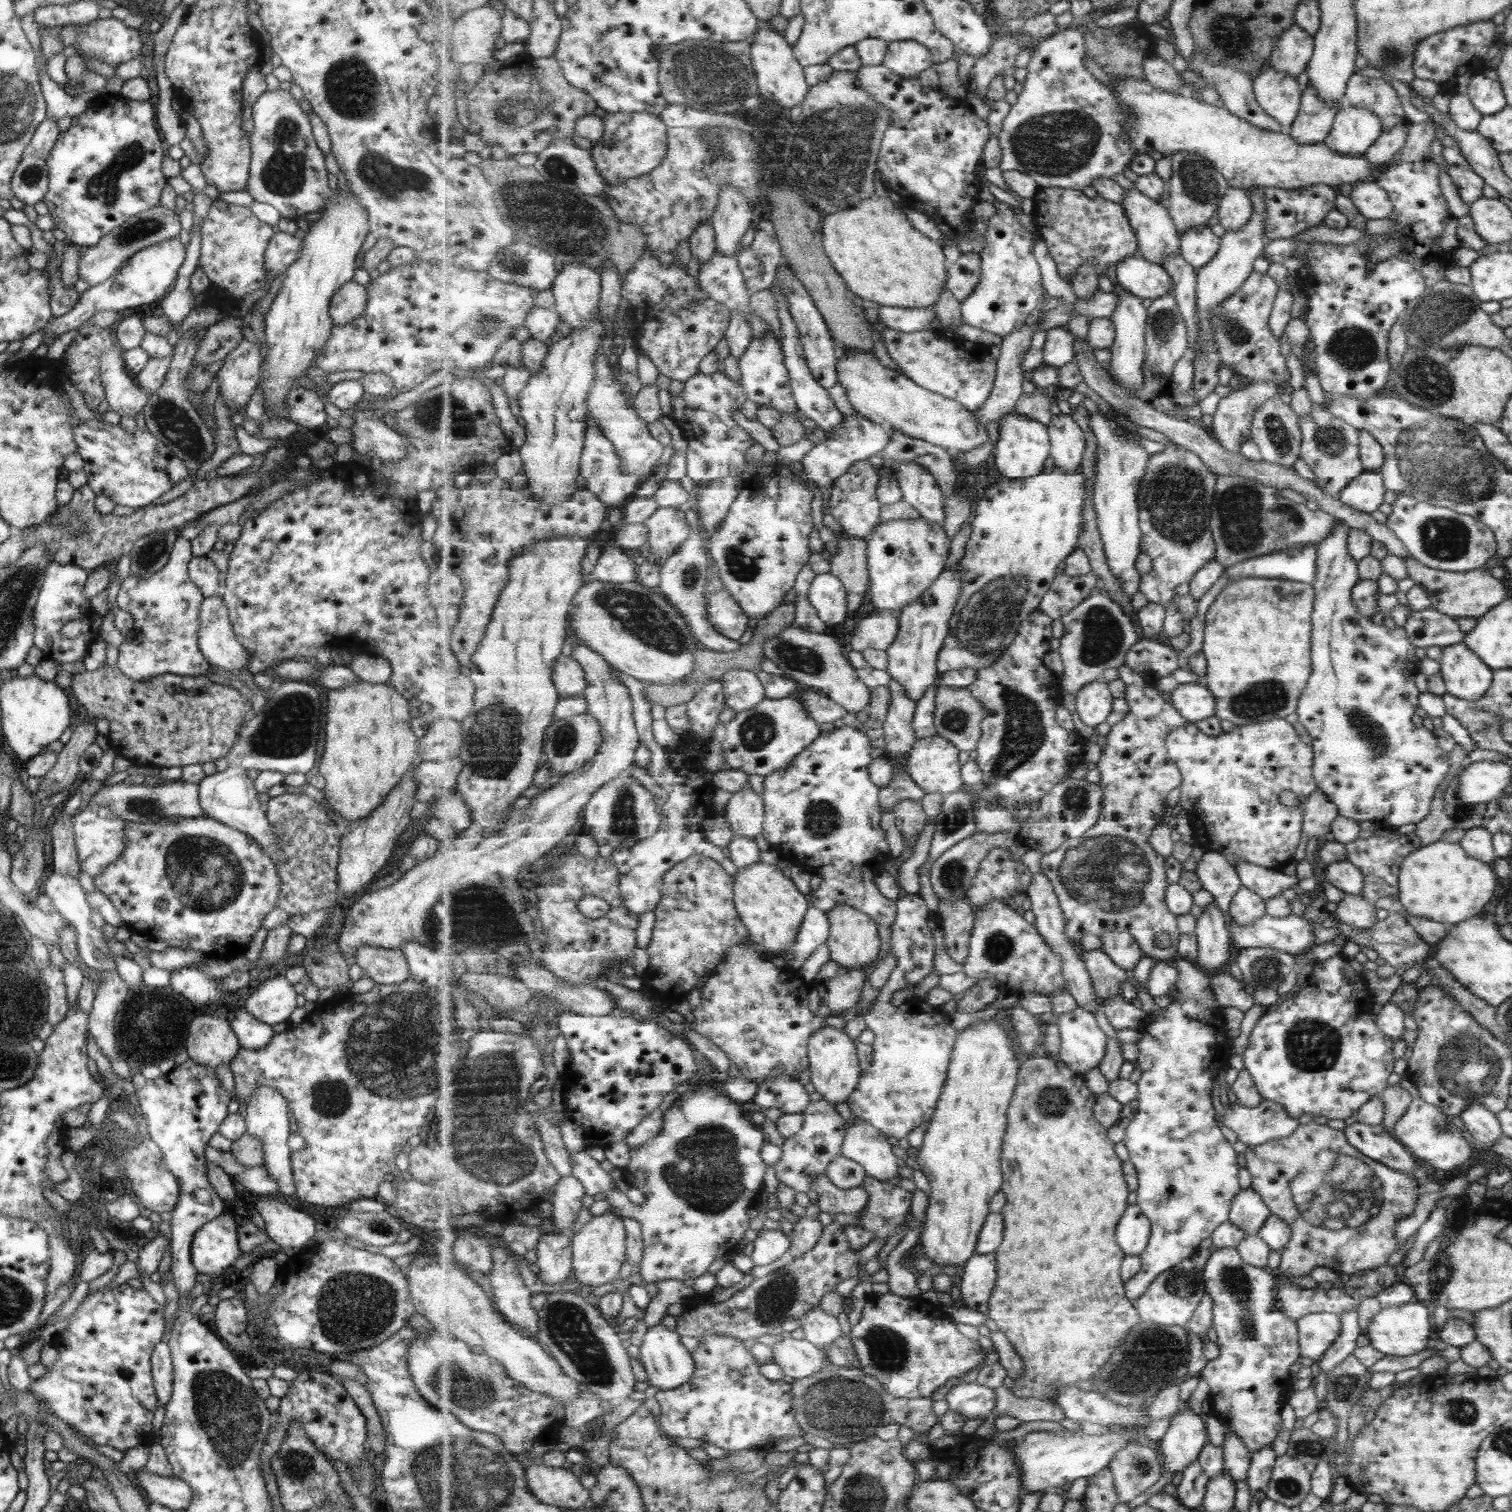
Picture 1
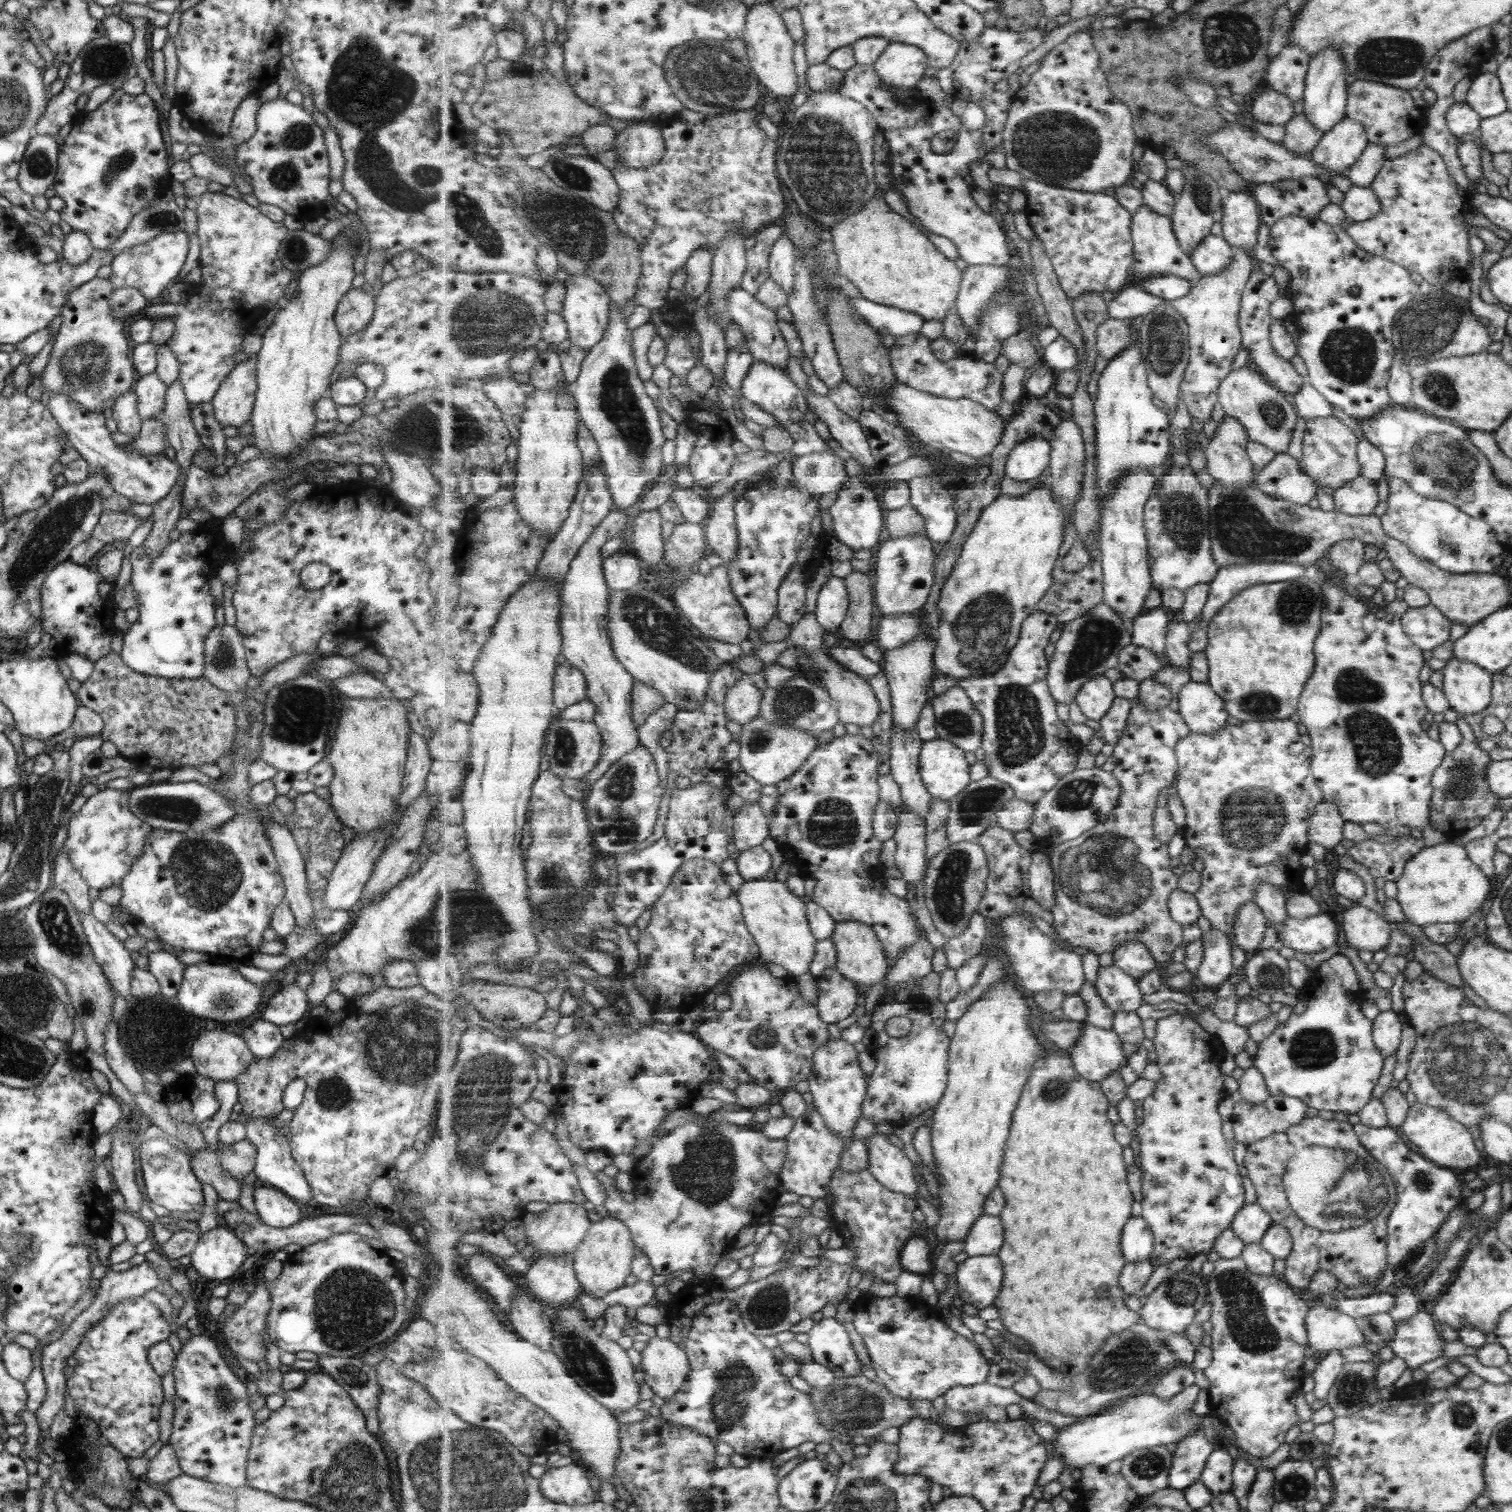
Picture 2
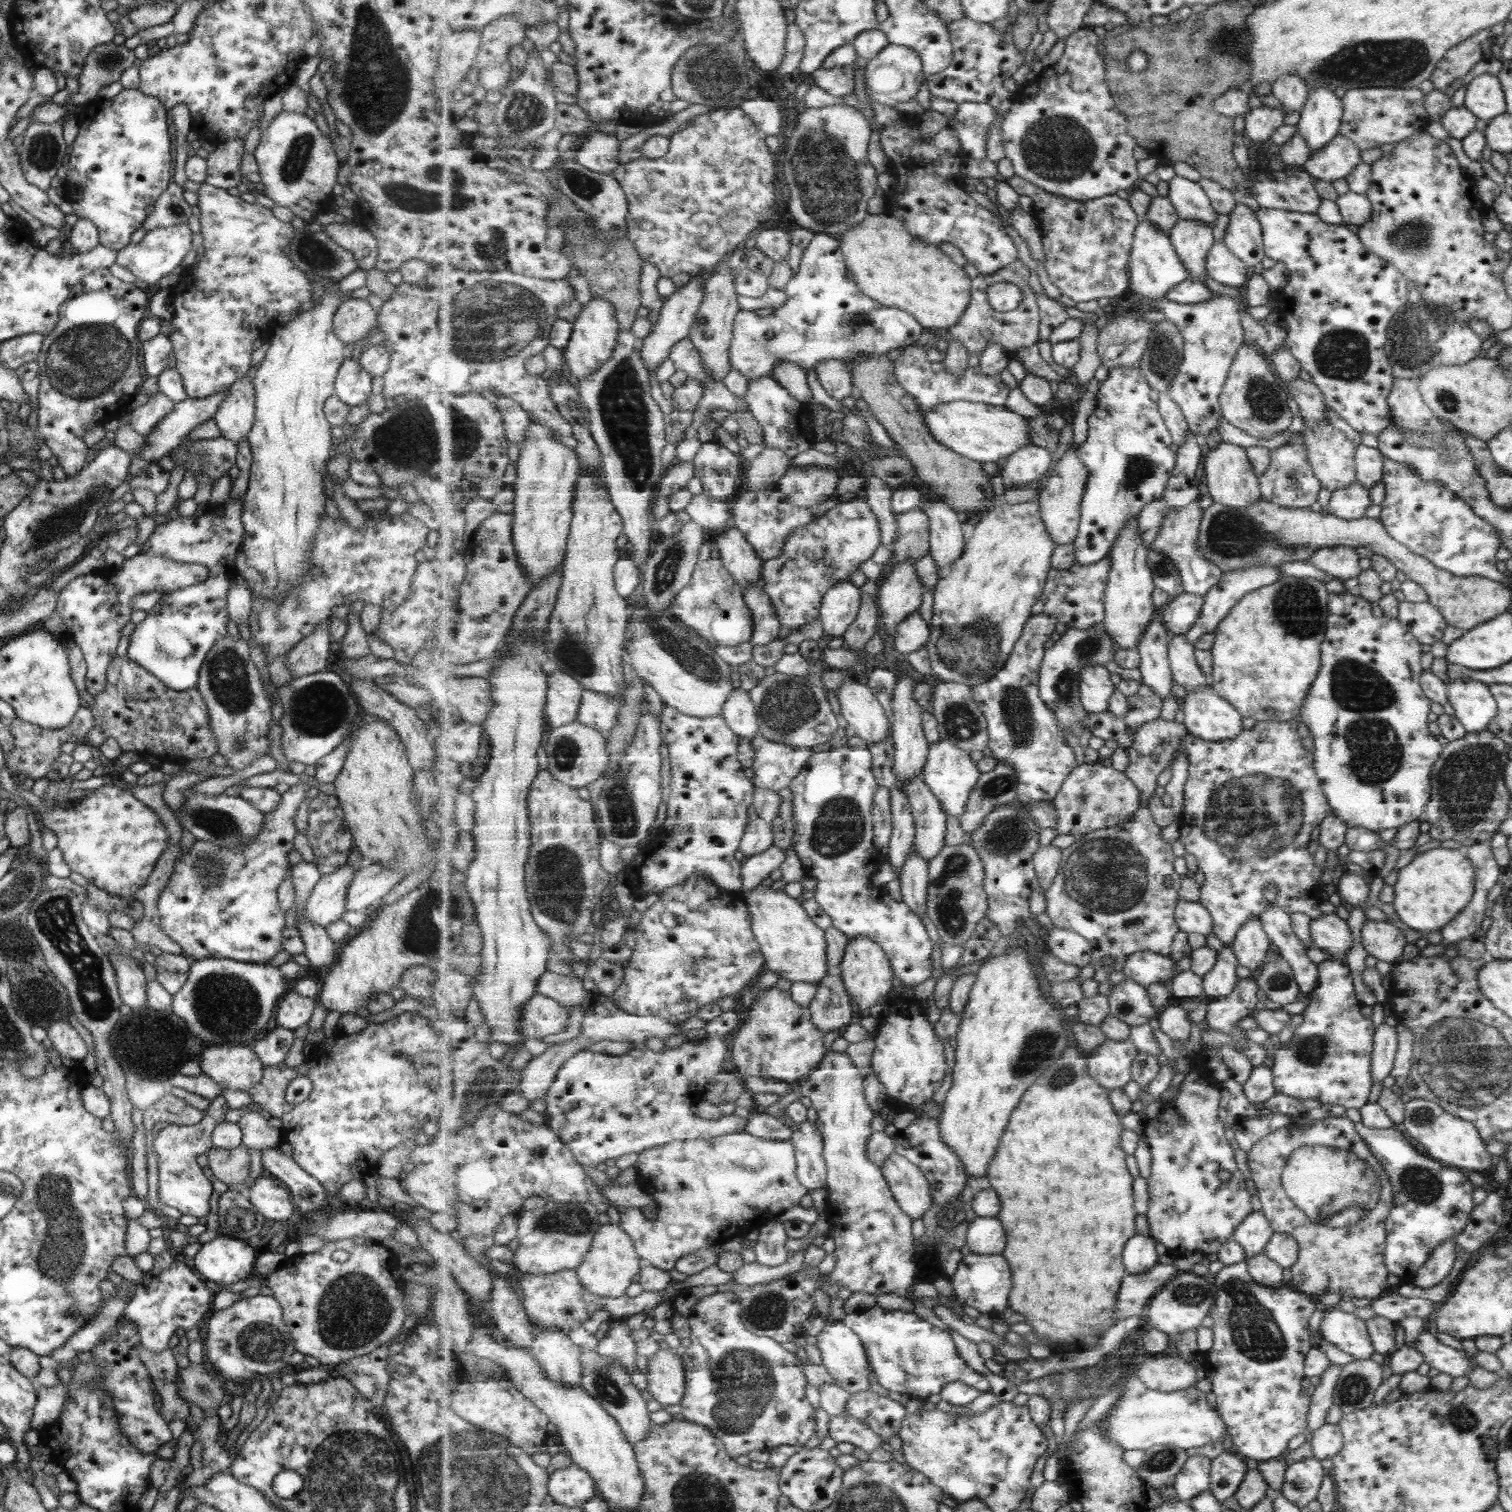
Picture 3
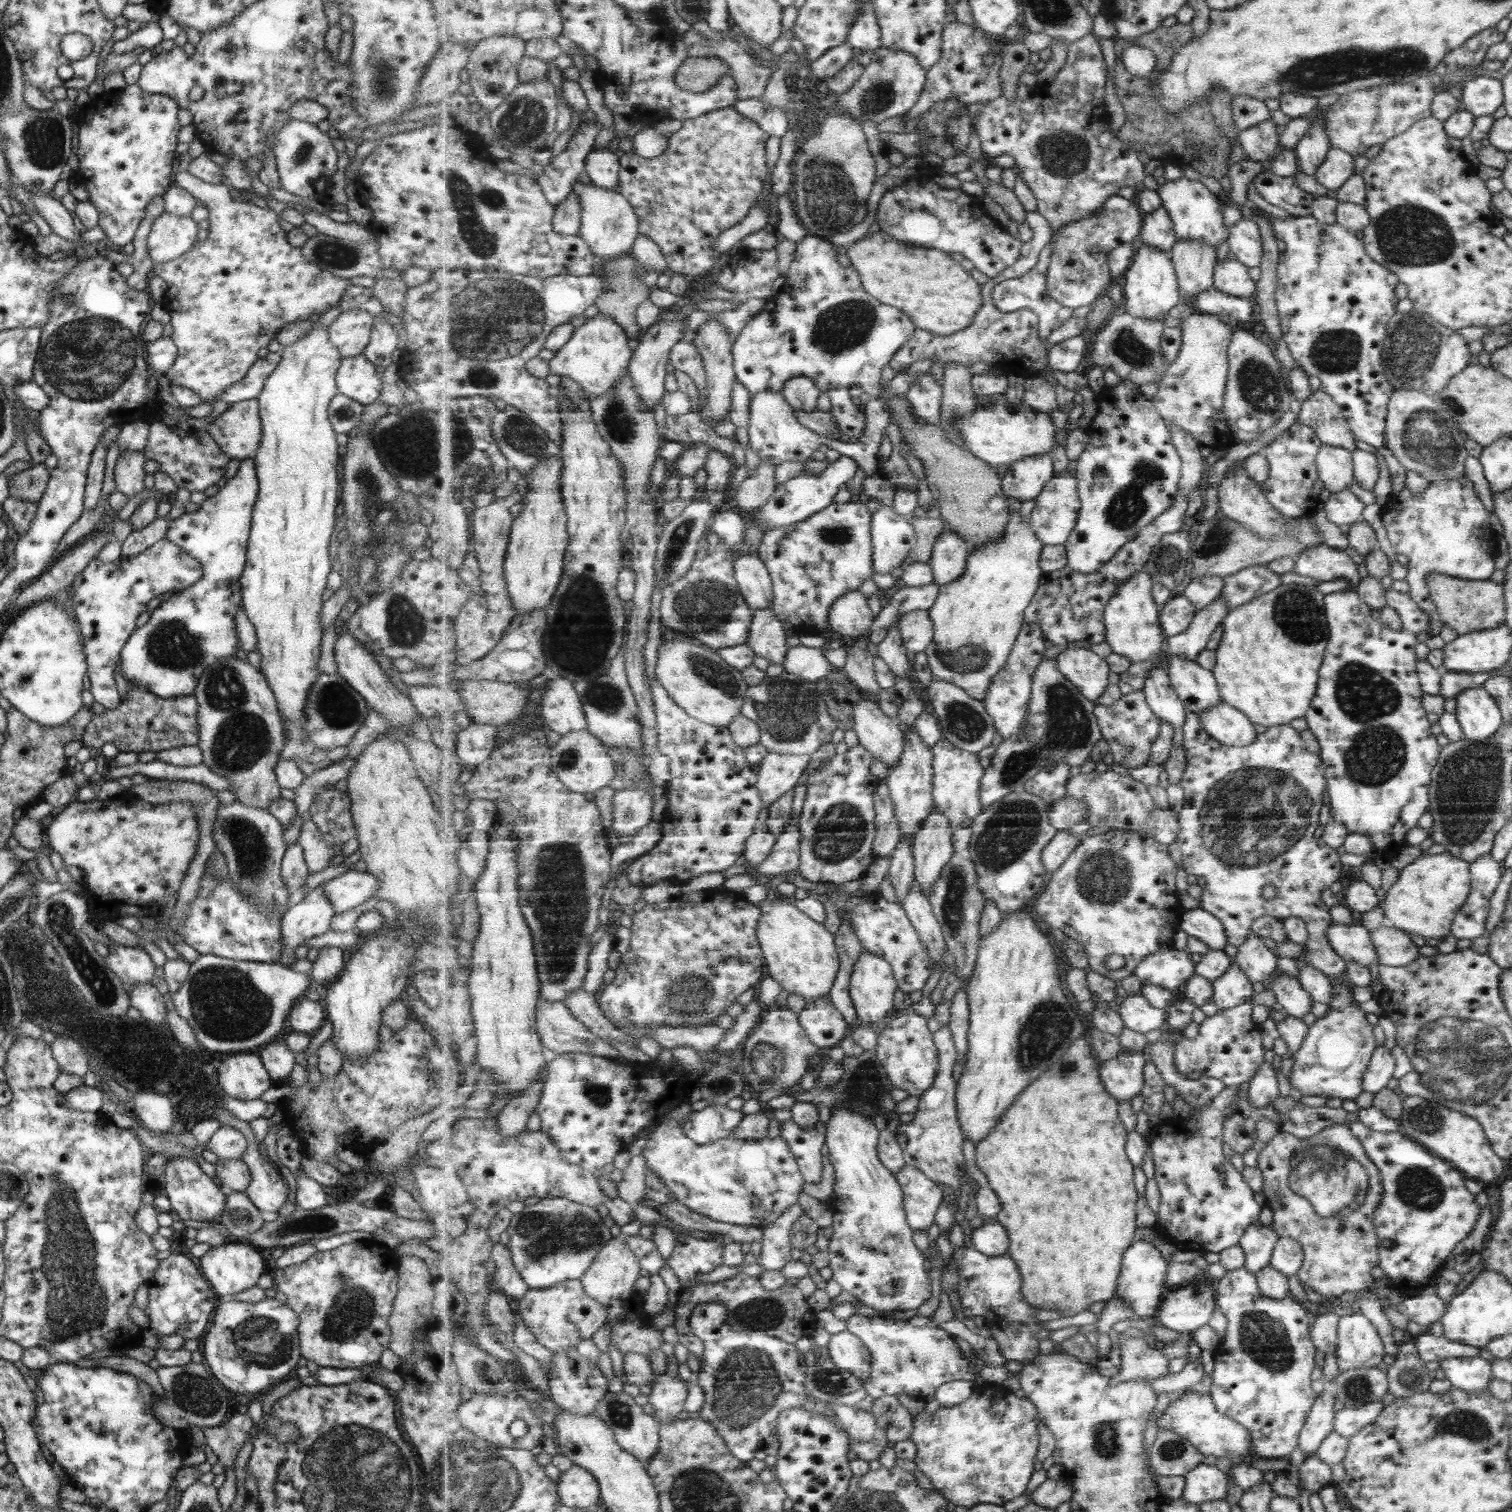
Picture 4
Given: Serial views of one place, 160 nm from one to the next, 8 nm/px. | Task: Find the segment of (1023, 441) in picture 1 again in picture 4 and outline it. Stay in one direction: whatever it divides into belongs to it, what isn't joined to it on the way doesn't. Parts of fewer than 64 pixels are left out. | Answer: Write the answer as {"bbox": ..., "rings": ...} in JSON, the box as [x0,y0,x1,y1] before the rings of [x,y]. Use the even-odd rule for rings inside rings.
{"bbox":[1002,453,1055,500],"rings":[[[1047,453],[1025,457],[1008,466],[1002,489],[1010,500],[1036,500],[1055,475],[1054,462]]]}

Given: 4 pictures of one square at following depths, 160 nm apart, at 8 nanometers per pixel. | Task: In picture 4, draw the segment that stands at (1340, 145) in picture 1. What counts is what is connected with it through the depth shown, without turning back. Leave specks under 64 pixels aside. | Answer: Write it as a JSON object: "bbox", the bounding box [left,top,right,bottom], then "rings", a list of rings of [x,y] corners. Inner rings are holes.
{"bbox":[1313,148,1354,191],"rings":[[[1329,148],[1313,177],[1326,190],[1337,191],[1354,174],[1353,157],[1339,148]]]}

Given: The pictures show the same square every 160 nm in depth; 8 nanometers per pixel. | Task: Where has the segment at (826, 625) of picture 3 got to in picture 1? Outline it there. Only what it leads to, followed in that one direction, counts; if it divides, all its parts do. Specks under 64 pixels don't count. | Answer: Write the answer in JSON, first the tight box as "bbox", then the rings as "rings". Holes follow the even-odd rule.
{"bbox":[809,573,848,626],"rings":[[[821,573],[815,576],[809,601],[815,606],[819,617],[827,626],[835,626],[847,619],[848,600],[847,590],[842,579],[834,574]]]}

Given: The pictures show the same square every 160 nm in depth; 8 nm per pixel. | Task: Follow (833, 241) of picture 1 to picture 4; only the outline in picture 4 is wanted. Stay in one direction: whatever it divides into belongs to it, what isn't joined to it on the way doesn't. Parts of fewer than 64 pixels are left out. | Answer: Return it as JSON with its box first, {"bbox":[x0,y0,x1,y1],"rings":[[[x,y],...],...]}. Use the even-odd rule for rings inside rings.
{"bbox":[844,230,983,335],"rings":[[[879,230],[876,233],[847,245],[844,249],[855,270],[862,275],[862,286],[869,294],[874,295],[882,303],[899,307],[912,319],[917,328],[922,328],[936,335],[950,335],[966,329],[977,317],[978,310],[982,308],[983,293],[982,284],[958,264],[949,253],[925,247],[909,246],[895,238],[887,236],[887,233]]]}

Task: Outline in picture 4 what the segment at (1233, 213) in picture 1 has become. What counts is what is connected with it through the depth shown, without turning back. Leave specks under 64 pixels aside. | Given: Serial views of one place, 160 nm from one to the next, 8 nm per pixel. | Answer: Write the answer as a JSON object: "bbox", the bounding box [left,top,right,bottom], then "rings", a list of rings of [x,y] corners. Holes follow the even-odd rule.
{"bbox":[1227,219,1264,268],"rings":[[[1239,219],[1231,225],[1230,234],[1227,243],[1235,260],[1247,268],[1259,266],[1264,252],[1258,223],[1254,220]]]}

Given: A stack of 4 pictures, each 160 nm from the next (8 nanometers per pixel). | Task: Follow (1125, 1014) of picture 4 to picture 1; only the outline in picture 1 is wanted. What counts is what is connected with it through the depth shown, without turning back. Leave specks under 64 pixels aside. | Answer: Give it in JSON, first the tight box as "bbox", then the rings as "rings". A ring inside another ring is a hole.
{"bbox":[1082,949,1127,999],"rings":[[[1102,949],[1082,951],[1082,959],[1090,972],[1096,993],[1103,999],[1121,994],[1121,984],[1127,982],[1127,969],[1121,968]]]}

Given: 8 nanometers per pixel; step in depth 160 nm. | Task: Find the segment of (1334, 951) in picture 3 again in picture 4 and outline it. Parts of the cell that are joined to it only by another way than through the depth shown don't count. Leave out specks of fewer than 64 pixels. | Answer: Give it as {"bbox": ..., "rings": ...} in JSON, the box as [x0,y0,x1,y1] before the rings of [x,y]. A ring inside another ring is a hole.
{"bbox":[1326,922,1378,967],"rings":[[[1330,922],[1326,928],[1328,945],[1346,962],[1367,967],[1378,960],[1368,931],[1361,924],[1339,924]]]}

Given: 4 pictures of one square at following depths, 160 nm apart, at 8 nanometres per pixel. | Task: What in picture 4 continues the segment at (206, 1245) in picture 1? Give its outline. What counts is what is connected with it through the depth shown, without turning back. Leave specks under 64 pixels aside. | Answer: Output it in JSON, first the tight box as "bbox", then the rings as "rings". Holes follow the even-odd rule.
{"bbox":[196,1239,266,1297],"rings":[[[230,1239],[221,1246],[210,1246],[209,1250],[196,1260],[196,1263],[202,1277],[217,1297],[226,1297],[255,1285],[257,1278],[264,1272],[263,1265],[266,1262],[256,1248]]]}

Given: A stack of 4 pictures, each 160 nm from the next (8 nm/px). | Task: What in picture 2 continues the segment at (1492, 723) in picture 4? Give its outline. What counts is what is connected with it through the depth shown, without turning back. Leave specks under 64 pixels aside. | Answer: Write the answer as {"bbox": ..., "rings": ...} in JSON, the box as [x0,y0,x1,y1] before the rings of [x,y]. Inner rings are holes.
{"bbox":[1440,657,1492,719],"rings":[[[1452,657],[1446,662],[1441,673],[1440,689],[1448,705],[1460,719],[1463,716],[1479,714],[1478,712],[1489,704],[1492,675],[1479,666]]]}

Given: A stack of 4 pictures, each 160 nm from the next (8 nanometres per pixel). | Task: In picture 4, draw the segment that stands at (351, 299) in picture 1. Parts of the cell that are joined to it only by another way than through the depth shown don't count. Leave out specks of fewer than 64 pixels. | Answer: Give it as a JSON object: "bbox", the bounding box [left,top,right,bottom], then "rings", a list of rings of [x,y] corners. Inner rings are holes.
{"bbox":[326,308,373,358],"rings":[[[350,308],[341,311],[326,327],[329,342],[339,351],[341,358],[362,354],[372,331],[373,317],[366,310]]]}

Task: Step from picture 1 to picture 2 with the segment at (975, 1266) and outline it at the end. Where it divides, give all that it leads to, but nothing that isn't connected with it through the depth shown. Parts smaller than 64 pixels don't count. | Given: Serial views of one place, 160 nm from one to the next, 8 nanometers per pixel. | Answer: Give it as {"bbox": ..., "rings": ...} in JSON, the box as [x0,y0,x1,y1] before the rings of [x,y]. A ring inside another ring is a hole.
{"bbox":[956,1256,1003,1309],"rings":[[[997,1256],[967,1257],[956,1272],[962,1301],[977,1309],[994,1306],[1003,1284],[1003,1264]]]}

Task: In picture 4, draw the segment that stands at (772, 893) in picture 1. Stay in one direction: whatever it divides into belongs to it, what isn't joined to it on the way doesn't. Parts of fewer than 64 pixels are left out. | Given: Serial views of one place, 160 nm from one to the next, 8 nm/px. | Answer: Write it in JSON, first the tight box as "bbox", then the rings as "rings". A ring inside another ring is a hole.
{"bbox":[758,896,841,1002],"rings":[[[777,896],[774,901],[765,899],[759,905],[762,914],[758,926],[758,939],[766,955],[767,975],[778,980],[789,994],[800,994],[807,1002],[826,997],[834,988],[835,979],[841,966],[835,935],[827,927],[807,916],[792,900]]]}

